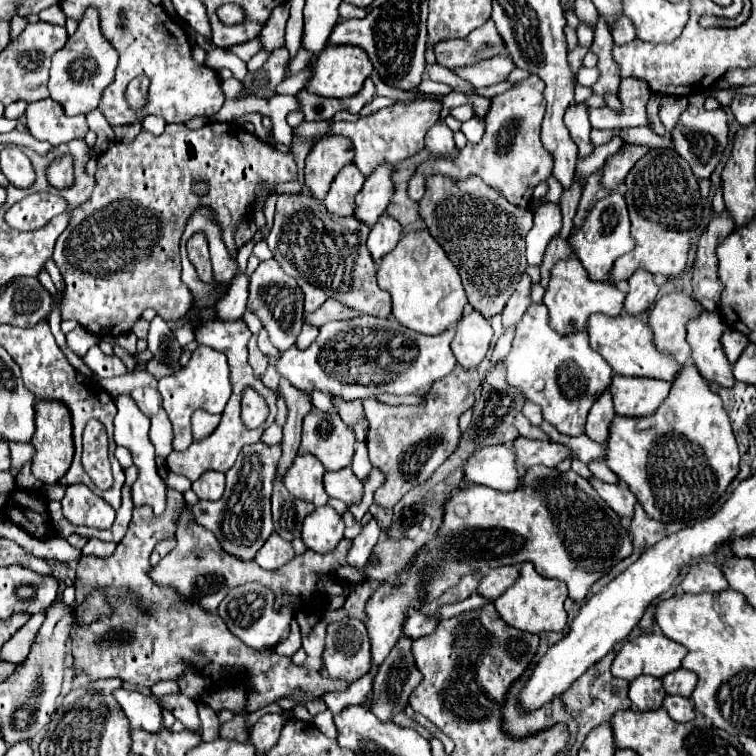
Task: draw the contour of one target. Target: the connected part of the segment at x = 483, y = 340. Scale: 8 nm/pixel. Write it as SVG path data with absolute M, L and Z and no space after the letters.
M476 311L462 317L456 323L456 337L452 341L452 351L464 369L474 369L486 357L490 347L492 327L490 323Z

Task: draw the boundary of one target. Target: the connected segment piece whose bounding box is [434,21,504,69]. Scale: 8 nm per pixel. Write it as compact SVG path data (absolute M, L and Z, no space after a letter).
M486 21L486 25L478 27L464 39L448 39L436 43L434 53L442 67L456 69L504 53L504 41L500 39L494 23Z

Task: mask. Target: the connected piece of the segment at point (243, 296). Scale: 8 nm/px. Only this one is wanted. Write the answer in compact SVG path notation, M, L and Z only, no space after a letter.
M246 271L238 273L226 293L226 297L222 301L216 303L214 309L206 311L206 315L202 315L204 319L212 319L212 317L220 317L220 319L240 319L244 309L246 309L246 303L248 301L248 275Z

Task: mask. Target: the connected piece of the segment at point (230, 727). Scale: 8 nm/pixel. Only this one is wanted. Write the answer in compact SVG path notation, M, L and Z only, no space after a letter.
M240 713L240 715L236 715L232 721L222 723L222 727L220 727L220 737L224 737L224 739L236 739L236 741L250 741L250 735L248 735L246 725L244 725L246 715L248 715L248 713Z

